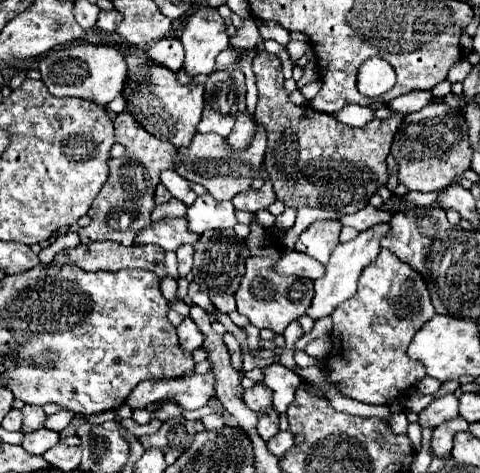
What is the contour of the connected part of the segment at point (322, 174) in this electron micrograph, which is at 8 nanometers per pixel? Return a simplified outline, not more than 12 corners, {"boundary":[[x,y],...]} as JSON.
{"boundary":[[253,60],[265,170],[285,206],[355,214],[387,184],[403,114],[355,128]]}

